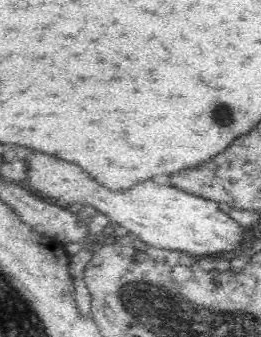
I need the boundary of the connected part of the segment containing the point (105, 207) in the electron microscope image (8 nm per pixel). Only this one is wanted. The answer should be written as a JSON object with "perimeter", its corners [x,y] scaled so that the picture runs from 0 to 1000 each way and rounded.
{"perimeter":[[[96,439],[96,451],[103,463],[77,463],[107,493],[103,534],[142,585],[253,620],[272,605],[356,611],[368,629],[414,641],[429,665],[471,671],[494,694],[533,703],[556,724],[793,763],[793,754],[824,748],[885,748],[916,736],[931,712],[931,671],[854,632],[816,593],[736,579],[663,549],[625,552],[586,534],[533,540],[479,570],[441,570],[379,546],[295,487],[218,475],[111,439]]]}

